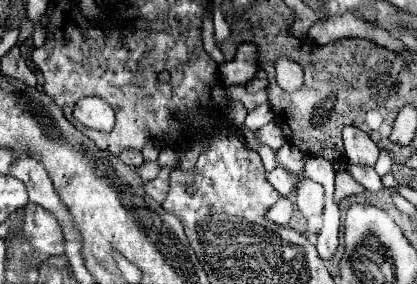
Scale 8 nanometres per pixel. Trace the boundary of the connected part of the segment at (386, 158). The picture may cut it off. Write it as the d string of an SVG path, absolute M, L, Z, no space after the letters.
M381 152L379 160L377 160L377 164L375 164L375 172L377 172L379 176L385 176L385 174L391 170L391 166L393 166L391 156L389 156L387 152Z

